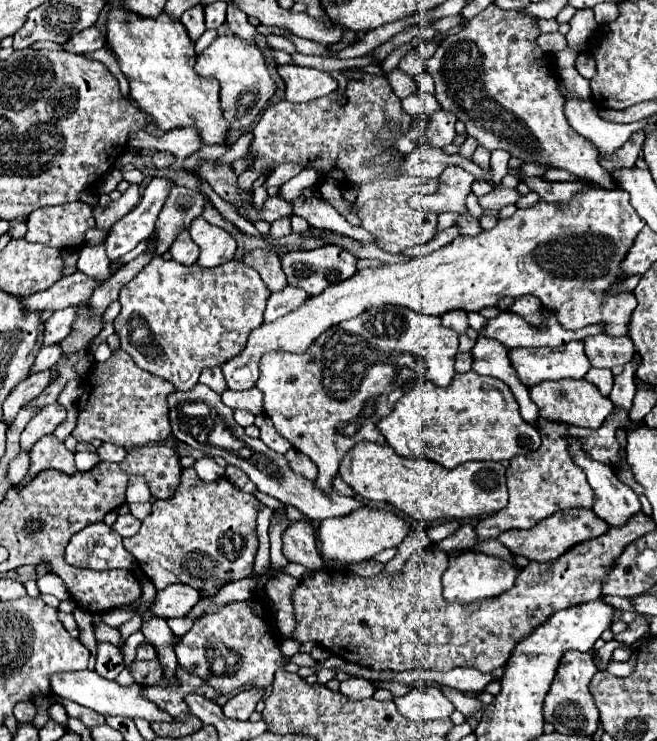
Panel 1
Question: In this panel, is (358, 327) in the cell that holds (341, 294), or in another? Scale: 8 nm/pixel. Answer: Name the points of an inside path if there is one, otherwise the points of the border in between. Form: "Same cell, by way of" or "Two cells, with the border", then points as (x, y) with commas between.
Two cells, with the border (308, 349), (329, 328), (341, 324), (345, 320), (356, 318), (374, 307), (384, 308), (386, 305), (391, 305), (409, 308)

